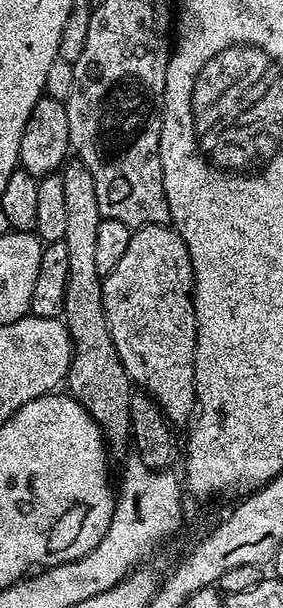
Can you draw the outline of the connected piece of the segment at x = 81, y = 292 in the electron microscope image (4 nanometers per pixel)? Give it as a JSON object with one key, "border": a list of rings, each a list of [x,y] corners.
{"border":[[[80,160],[70,161],[60,175],[67,207],[67,232],[63,239],[67,244],[67,296],[63,321],[73,342],[67,390],[100,424],[108,449],[114,455],[124,455],[125,445],[129,446],[131,442],[131,400],[135,390],[107,328],[107,316],[101,299],[103,275],[99,268],[95,268],[95,236],[102,220],[99,196],[95,196],[95,180],[91,180],[91,172]]]}

